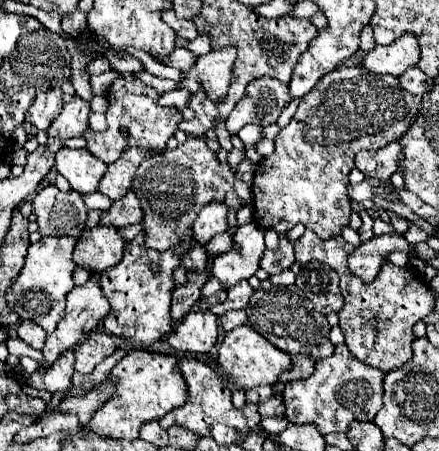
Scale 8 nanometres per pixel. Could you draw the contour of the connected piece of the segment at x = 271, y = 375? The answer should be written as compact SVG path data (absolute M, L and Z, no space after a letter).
M249 325L233 329L225 335L219 347L219 365L233 377L239 389L253 389L259 385L275 385L279 377L291 369L293 359L289 353L283 353L275 345L271 345L263 335L253 331Z

